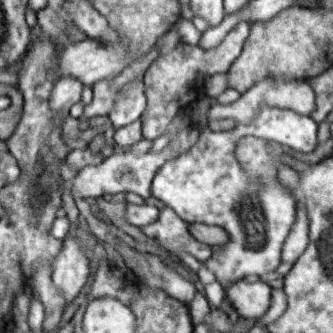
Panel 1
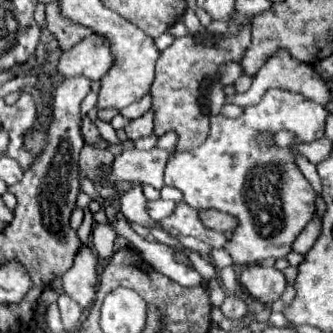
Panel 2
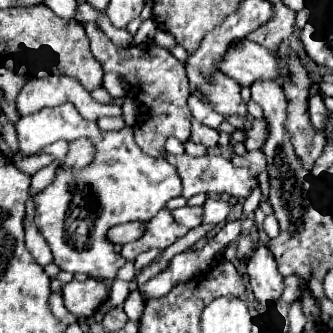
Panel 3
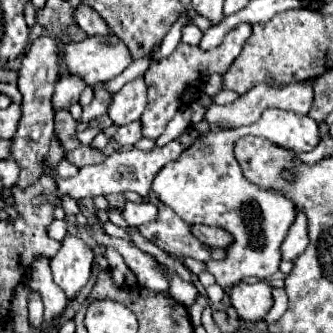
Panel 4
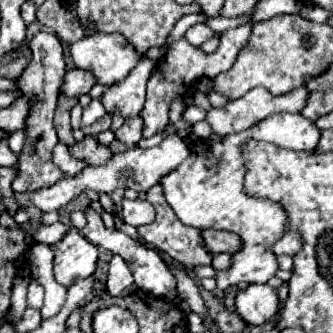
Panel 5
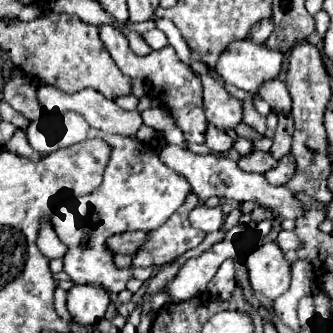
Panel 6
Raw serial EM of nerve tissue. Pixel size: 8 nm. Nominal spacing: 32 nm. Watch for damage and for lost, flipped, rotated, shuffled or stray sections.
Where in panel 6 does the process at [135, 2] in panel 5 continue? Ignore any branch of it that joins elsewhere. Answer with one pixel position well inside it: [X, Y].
[212, 10]

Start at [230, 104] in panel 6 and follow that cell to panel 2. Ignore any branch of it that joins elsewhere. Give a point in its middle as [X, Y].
[140, 107]

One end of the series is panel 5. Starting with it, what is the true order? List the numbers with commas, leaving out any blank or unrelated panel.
5, 6, 4, 1, 3, 2

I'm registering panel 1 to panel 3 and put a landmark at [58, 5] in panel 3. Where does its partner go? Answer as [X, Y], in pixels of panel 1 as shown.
[274, 5]

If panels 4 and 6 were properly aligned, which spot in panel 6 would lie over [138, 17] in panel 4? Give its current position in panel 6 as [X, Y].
[213, 23]

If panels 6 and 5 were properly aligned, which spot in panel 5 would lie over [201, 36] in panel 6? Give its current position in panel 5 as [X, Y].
[149, 30]

